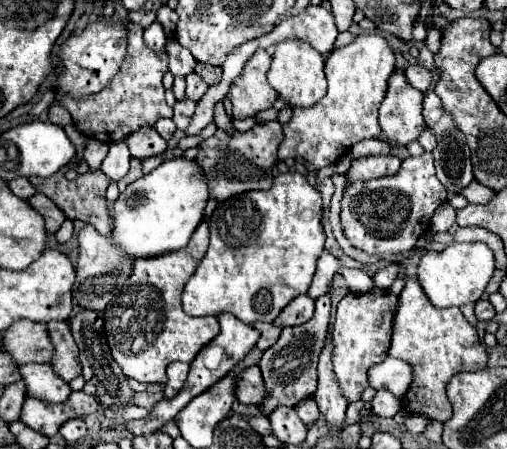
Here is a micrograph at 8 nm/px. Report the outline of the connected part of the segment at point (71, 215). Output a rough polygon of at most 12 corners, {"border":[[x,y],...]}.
{"border":[[102,171],[30,177],[68,219],[114,229]]}

